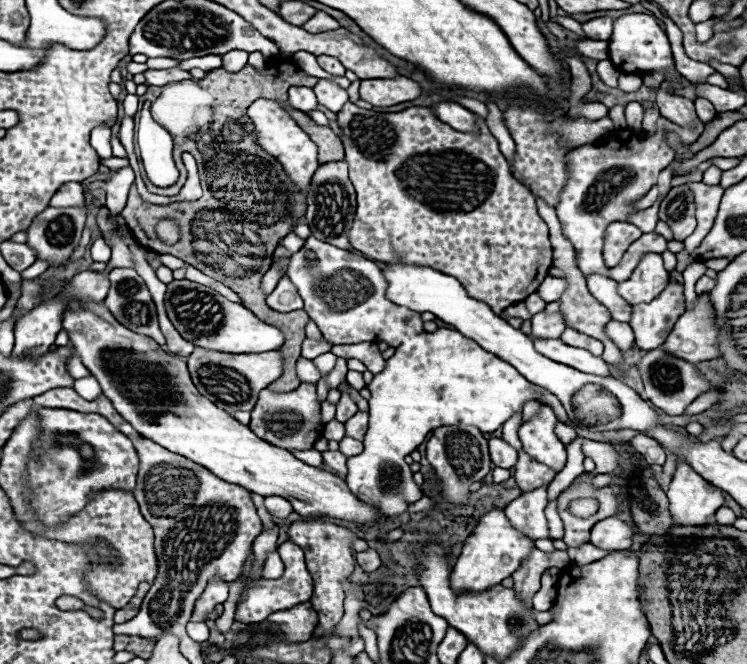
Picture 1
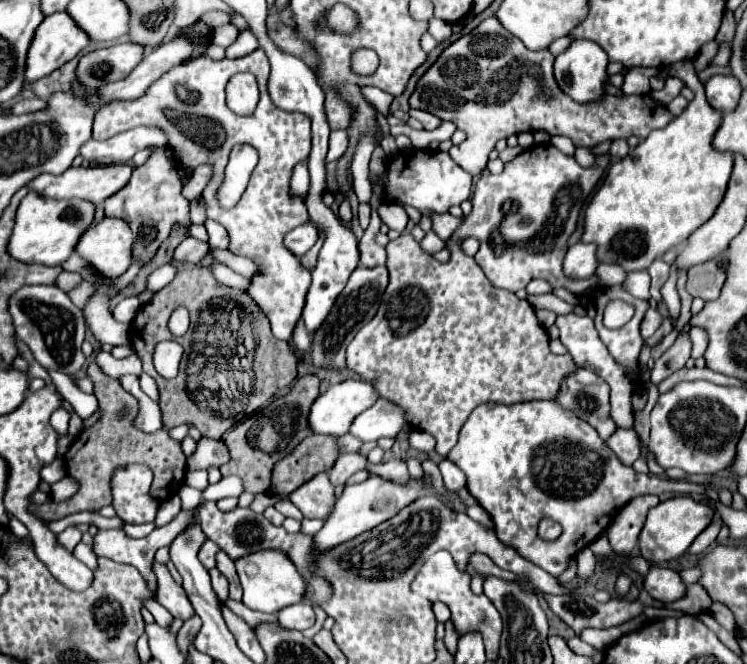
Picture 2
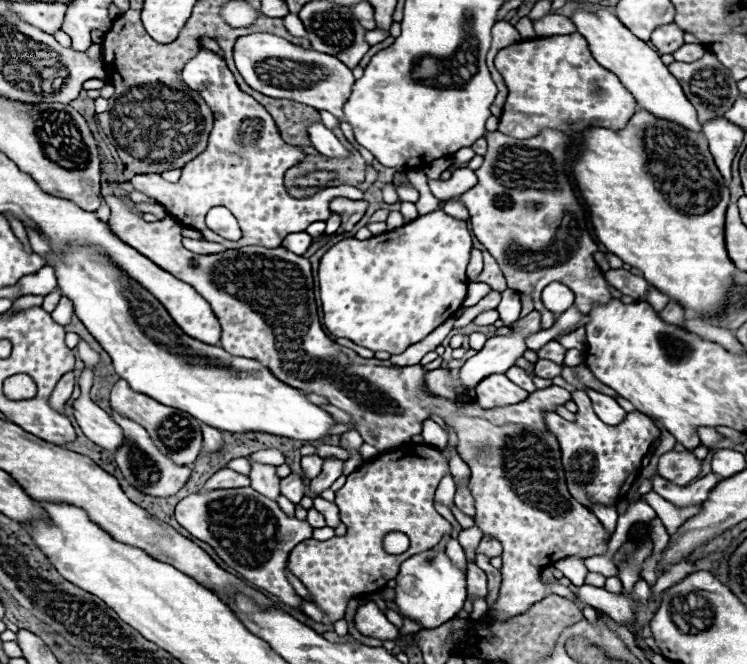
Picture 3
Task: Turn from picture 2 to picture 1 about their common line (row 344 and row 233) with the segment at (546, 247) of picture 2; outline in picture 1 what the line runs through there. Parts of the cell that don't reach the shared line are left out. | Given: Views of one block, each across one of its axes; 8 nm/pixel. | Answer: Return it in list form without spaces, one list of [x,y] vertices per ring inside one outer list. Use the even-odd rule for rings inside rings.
[[[614,222],[606,228],[606,236],[604,236],[604,262],[608,268],[616,266],[620,262],[620,258],[624,256],[624,252],[628,250],[628,246],[632,242],[636,242],[636,238],[640,238],[642,232],[634,226],[634,224],[626,224],[626,222]]]

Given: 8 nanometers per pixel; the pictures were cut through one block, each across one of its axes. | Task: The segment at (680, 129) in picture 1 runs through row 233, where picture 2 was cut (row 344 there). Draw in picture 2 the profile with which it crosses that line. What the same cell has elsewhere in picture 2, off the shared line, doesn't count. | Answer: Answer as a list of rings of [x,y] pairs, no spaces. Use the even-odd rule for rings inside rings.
[[[564,314],[556,318],[556,326],[560,330],[560,342],[566,346],[568,354],[574,358],[574,362],[580,368],[588,368],[596,374],[600,374],[608,384],[610,384],[610,416],[616,422],[618,428],[632,428],[634,426],[634,412],[632,412],[632,396],[636,392],[636,384],[640,382],[640,374],[646,372],[644,364],[638,364],[638,374],[632,374],[624,370],[622,364],[618,364],[604,342],[600,342],[600,336],[596,334],[594,320],[588,316],[578,316],[578,314]]]

